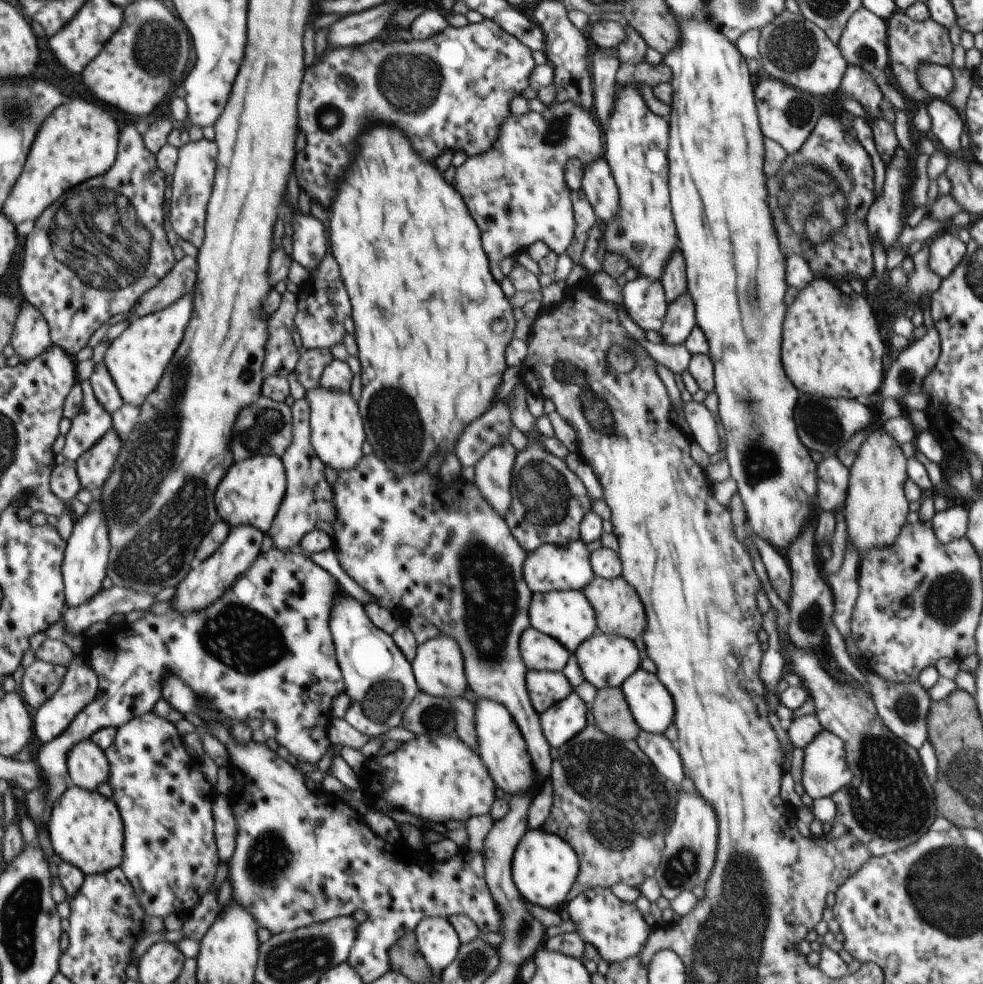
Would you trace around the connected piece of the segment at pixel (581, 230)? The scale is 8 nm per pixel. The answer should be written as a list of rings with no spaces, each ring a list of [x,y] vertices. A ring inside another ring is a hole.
[[[581,188],[571,191],[571,201],[575,216],[575,231],[566,254],[570,256],[574,264],[580,264],[584,244],[588,238],[588,230],[596,223],[597,216]]]

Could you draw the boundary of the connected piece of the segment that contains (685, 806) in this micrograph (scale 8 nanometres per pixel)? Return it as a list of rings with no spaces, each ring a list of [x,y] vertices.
[[[679,788],[676,816],[665,836],[662,858],[655,872],[661,895],[673,901],[680,893],[691,891],[710,878],[717,855],[718,820],[712,806],[700,795],[690,796]]]

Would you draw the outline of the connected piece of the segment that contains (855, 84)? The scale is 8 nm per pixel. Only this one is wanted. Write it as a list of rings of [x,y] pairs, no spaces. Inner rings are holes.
[[[848,65],[838,92],[859,102],[866,111],[868,122],[880,119],[882,110],[880,102],[884,98],[881,88],[871,74],[865,73],[859,66]]]

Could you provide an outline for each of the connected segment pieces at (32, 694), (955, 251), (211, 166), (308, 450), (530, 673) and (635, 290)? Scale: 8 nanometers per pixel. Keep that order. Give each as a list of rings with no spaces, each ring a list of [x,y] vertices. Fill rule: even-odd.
[[[36,660],[24,671],[20,694],[24,702],[32,706],[34,712],[43,704],[57,694],[61,687],[67,668]]]
[[[945,231],[934,235],[927,243],[929,244],[930,268],[939,277],[948,278],[956,266],[963,261],[967,244],[956,234]]]
[[[202,138],[197,141],[191,140],[178,150],[176,170],[170,177],[172,181],[172,194],[170,194],[169,202],[171,206],[170,224],[178,237],[199,249],[204,240],[207,204],[213,189],[218,149],[214,141]]]
[[[298,399],[290,400],[289,404],[293,414],[293,439],[292,444],[281,458],[287,476],[287,489],[272,526],[267,532],[274,541],[275,546],[273,548],[283,551],[289,550],[295,544],[300,544],[306,534],[316,528],[318,520],[333,524],[336,518],[335,506],[333,505],[333,488],[326,481],[325,464],[316,454],[311,443],[309,402],[307,399]]]
[[[527,669],[525,685],[534,710],[541,715],[573,690],[563,671]]]
[[[636,277],[622,290],[623,307],[630,318],[645,332],[659,332],[662,328],[668,302],[660,281]]]

